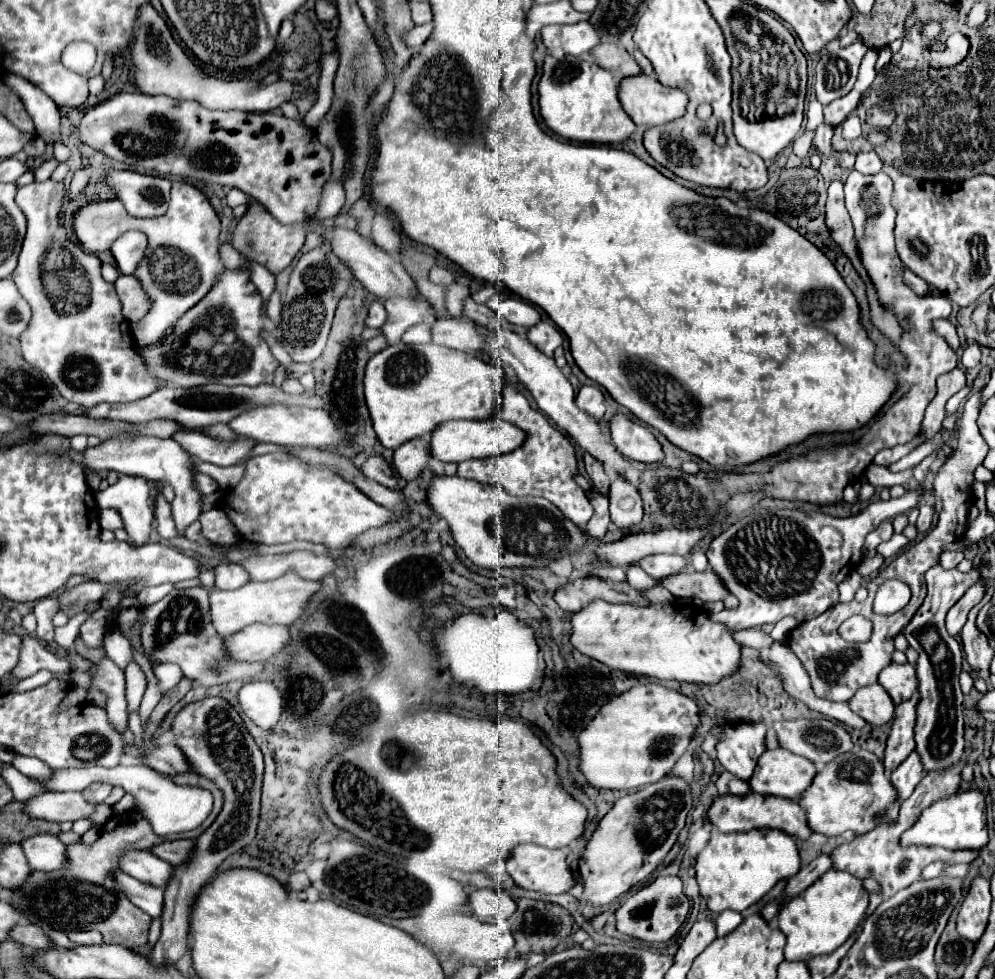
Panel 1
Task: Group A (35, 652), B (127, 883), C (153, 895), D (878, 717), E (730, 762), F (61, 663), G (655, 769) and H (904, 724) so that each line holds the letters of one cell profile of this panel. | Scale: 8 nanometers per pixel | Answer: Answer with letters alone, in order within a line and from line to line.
A F
B C
D
E
G
H

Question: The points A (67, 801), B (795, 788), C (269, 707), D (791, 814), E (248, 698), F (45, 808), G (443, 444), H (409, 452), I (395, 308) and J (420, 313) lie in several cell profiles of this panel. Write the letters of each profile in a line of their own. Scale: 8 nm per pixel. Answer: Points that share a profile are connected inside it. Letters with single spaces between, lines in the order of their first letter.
A F
B
C E
D
G
H
I J

